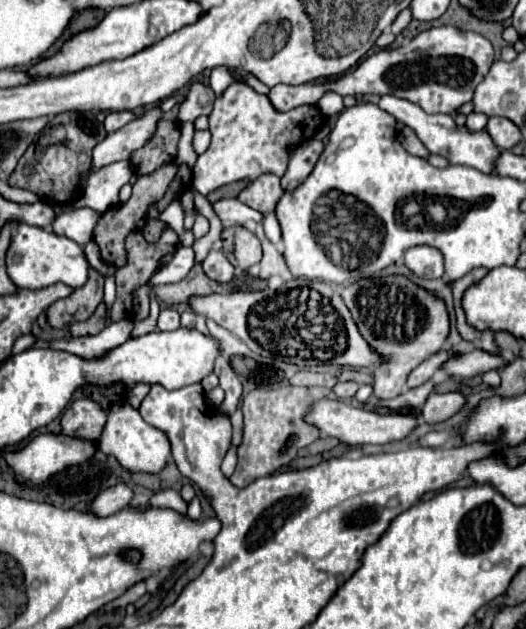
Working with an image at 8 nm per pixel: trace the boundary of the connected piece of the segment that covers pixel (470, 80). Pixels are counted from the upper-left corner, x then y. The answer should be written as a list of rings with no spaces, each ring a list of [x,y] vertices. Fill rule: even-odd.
[[[455,26],[431,28],[415,36],[407,46],[395,50],[381,50],[365,58],[355,70],[345,72],[341,78],[319,84],[301,84],[273,86],[269,92],[271,104],[279,112],[287,112],[291,108],[303,104],[317,104],[325,92],[337,92],[341,96],[357,96],[357,94],[393,94],[397,98],[405,98],[421,106],[427,114],[451,114],[465,102],[473,98],[477,84],[483,80],[485,72],[493,64],[493,46],[487,38],[477,32],[463,32]]]

